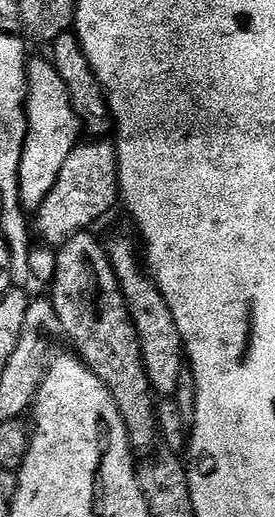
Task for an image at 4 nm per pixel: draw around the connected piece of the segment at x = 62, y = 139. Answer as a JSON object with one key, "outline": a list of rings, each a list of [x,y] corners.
{"outline":[[[33,57],[26,65],[26,116],[28,134],[25,136],[23,154],[20,158],[20,200],[27,212],[36,212],[47,194],[55,186],[55,180],[71,150],[77,147],[82,126],[71,106],[70,92],[59,77],[50,59]]]}

